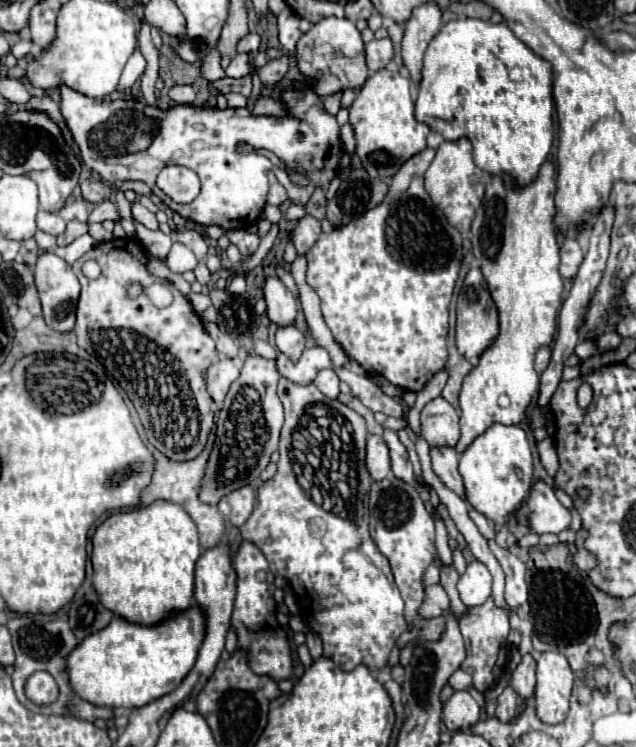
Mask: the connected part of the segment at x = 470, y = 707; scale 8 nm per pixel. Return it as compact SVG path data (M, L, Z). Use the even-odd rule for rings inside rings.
M455 691L443 707L443 721L449 731L469 731L481 717L479 703L467 691Z

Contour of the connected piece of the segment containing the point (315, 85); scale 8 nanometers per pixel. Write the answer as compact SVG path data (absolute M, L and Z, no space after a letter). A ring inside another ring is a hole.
M325 17L311 27L305 35L301 35L297 43L297 59L299 71L309 79L311 89L321 97L329 97L347 89L361 89L369 77L363 53L363 39L357 31L355 23L337 17Z

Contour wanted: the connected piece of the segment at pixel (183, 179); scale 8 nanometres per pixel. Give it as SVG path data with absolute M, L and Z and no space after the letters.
M167 165L157 177L157 187L177 203L191 203L201 191L197 173L181 165Z

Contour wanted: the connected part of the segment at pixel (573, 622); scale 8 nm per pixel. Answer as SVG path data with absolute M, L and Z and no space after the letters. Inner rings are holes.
M557 543L553 547L533 547L527 563L527 583L529 583L529 603L535 619L535 633L547 643L553 645L571 645L585 641L593 627L593 617L597 615L593 599L579 575L579 569L573 565L573 553L577 547L573 543ZM533 563L541 569L533 569Z

